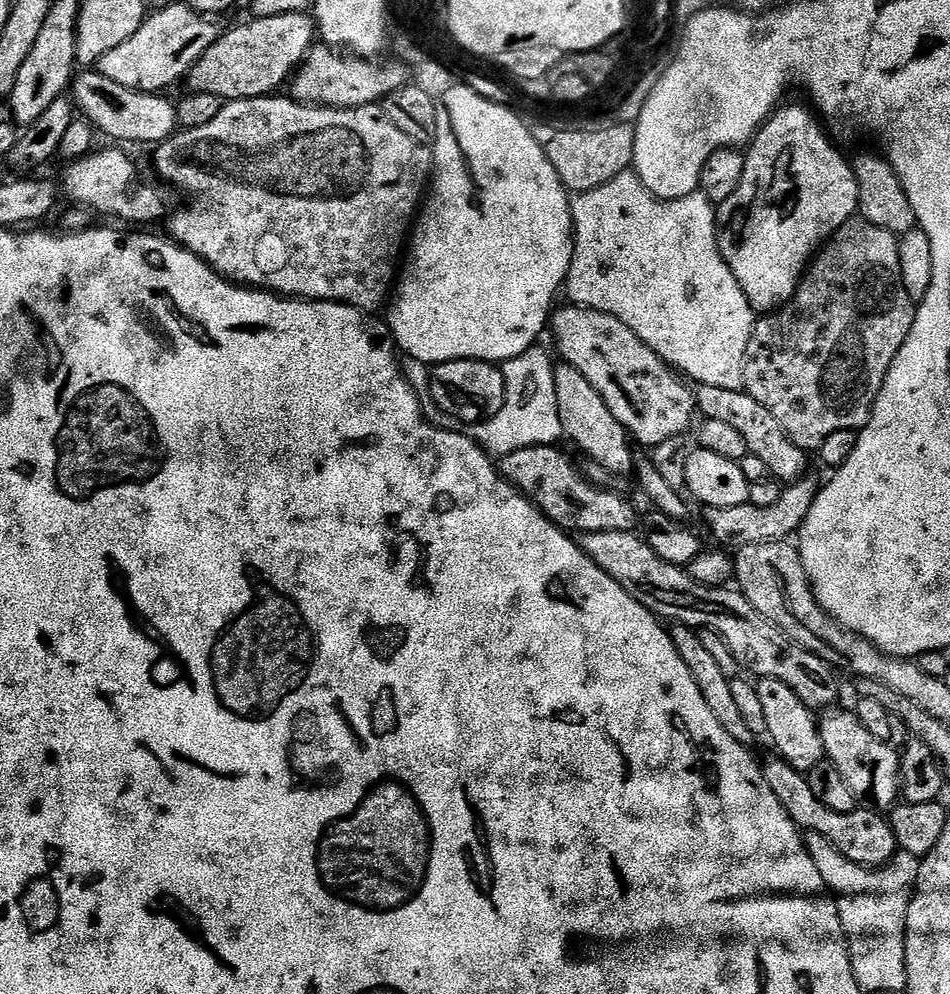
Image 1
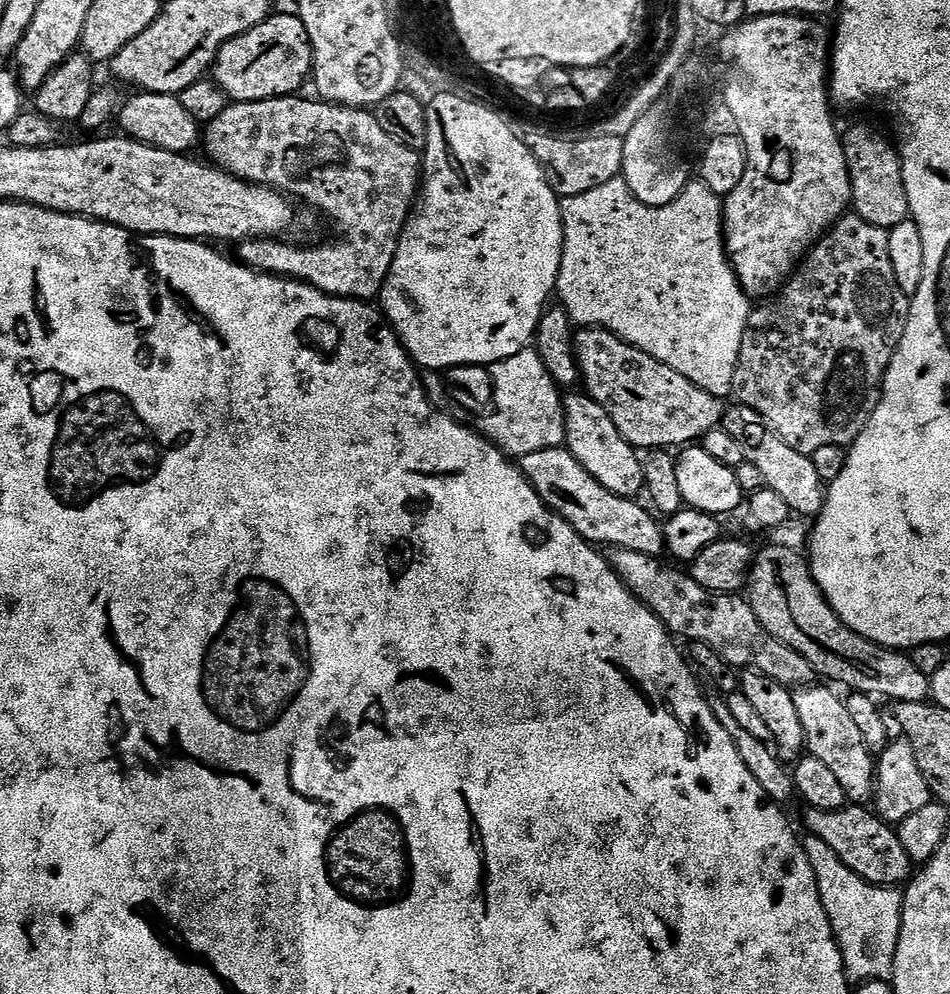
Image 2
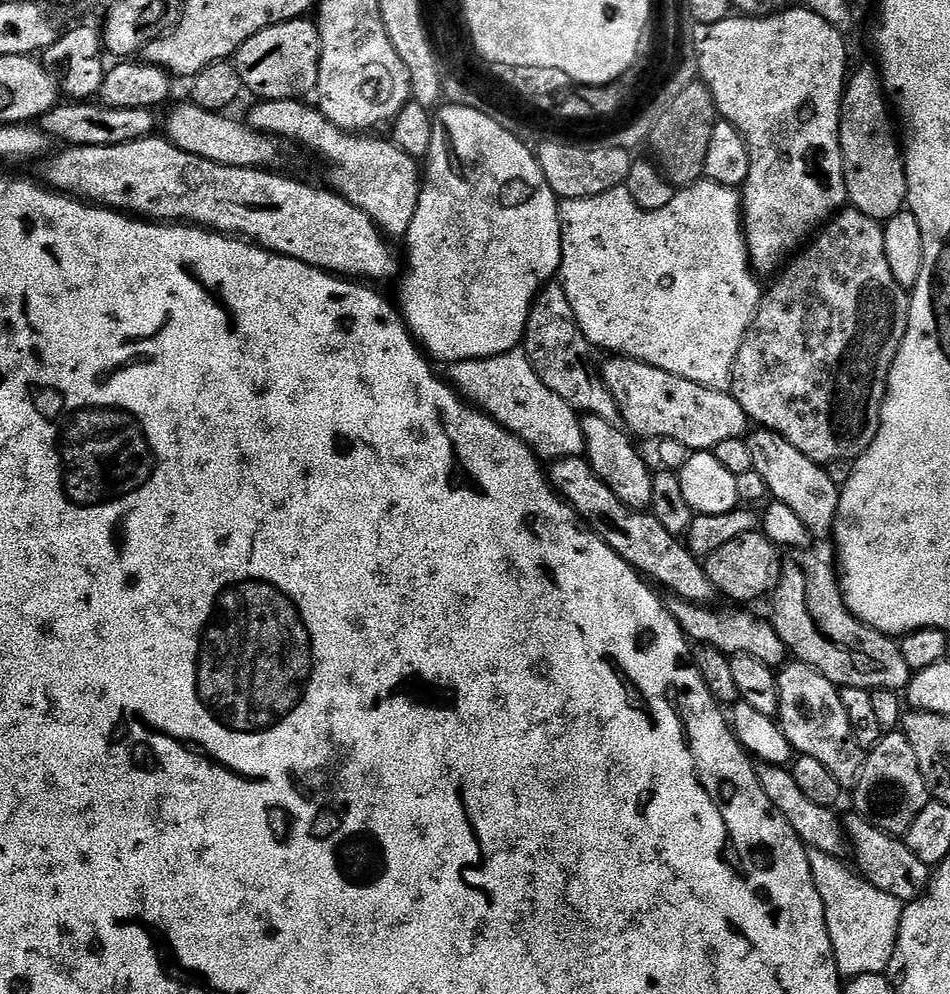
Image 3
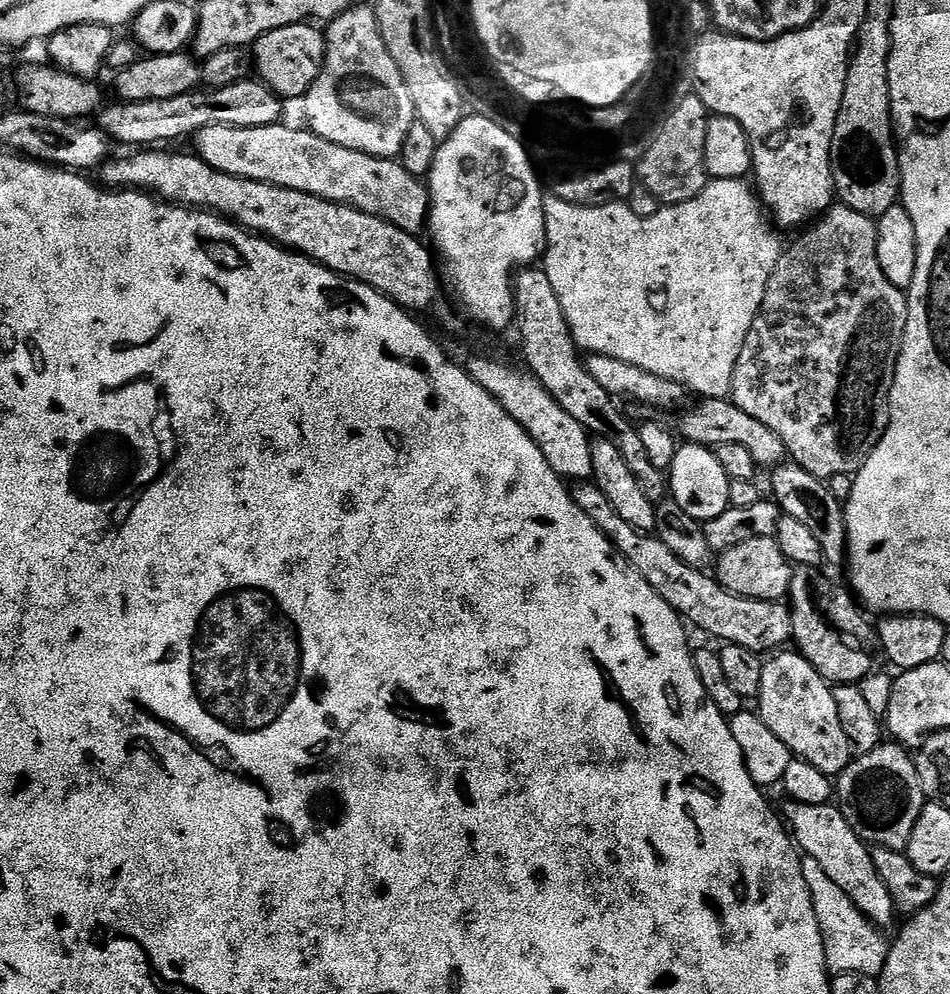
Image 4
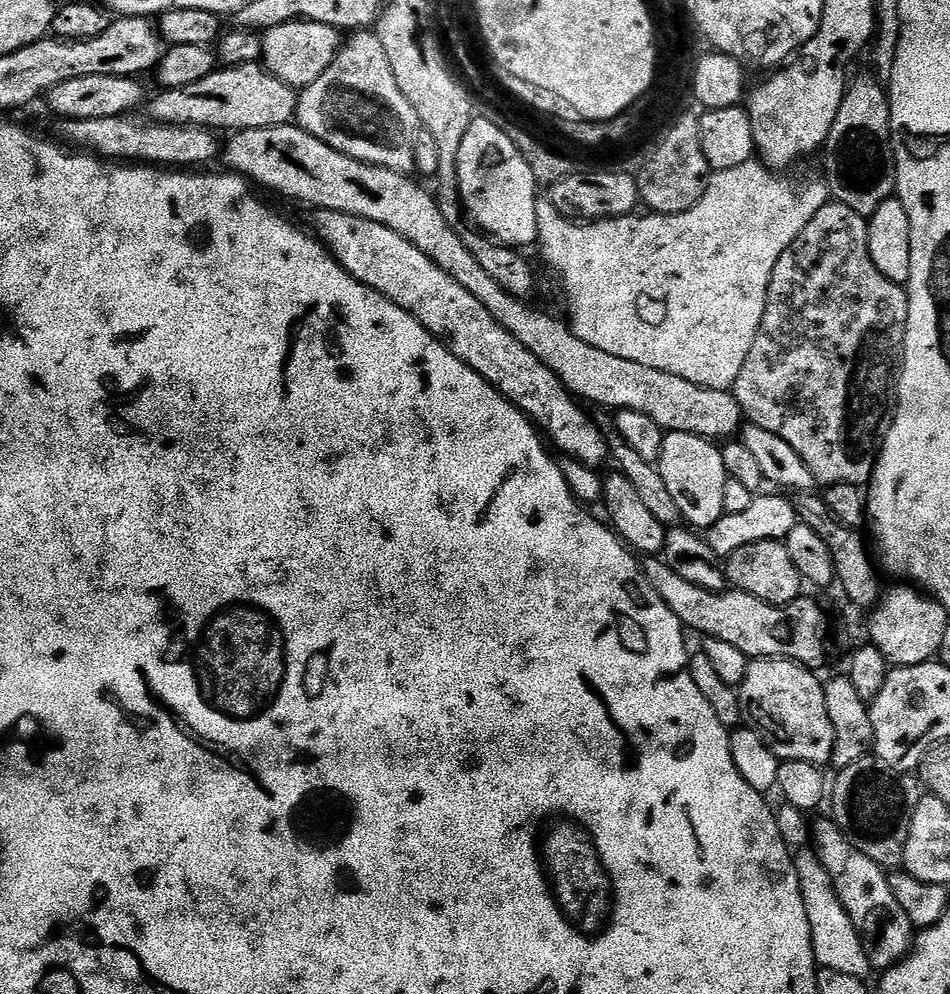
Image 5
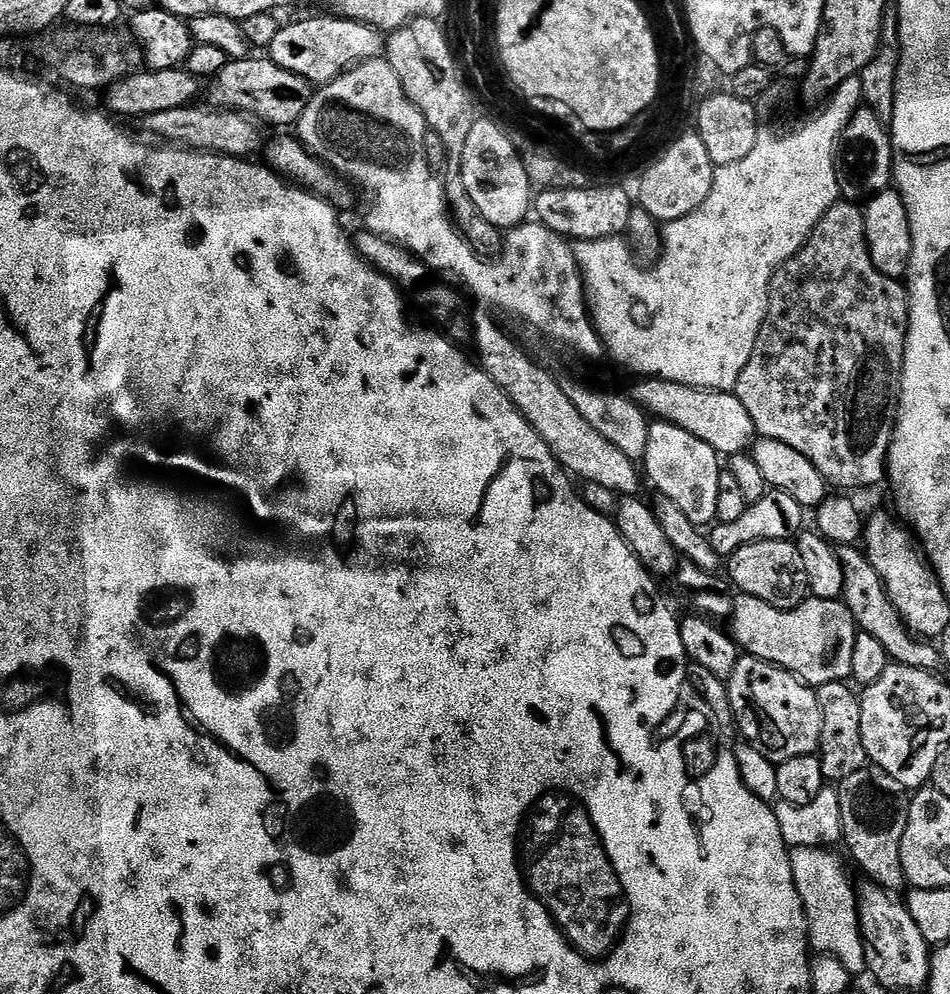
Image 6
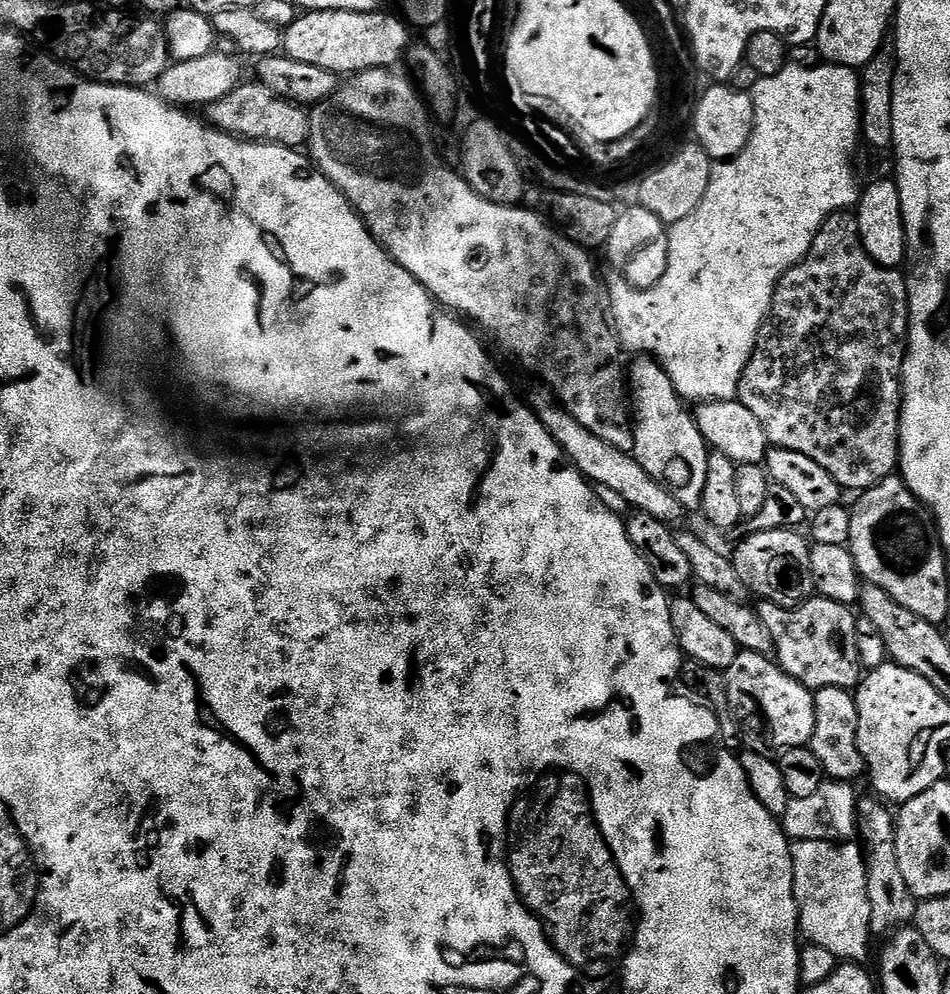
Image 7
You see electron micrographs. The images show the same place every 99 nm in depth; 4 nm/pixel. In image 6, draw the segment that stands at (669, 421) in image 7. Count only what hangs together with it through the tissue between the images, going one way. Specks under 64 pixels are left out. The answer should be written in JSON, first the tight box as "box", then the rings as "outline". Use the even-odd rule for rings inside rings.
{"box":[642,419,722,526],"outline":[[[657,419],[648,426],[648,445],[642,468],[646,476],[648,471],[657,488],[655,491],[676,503],[690,522],[708,526],[716,520],[722,460],[709,444],[666,420]]]}

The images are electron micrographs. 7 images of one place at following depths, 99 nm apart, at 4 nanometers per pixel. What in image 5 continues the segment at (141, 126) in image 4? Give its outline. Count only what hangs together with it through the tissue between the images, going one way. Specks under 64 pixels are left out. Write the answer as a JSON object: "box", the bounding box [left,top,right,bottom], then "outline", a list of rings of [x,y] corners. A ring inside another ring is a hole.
{"box":[146,63,297,130],"outline":[[[263,63],[239,64],[233,68],[217,67],[216,71],[206,74],[198,82],[190,82],[190,86],[178,86],[157,91],[157,96],[147,101],[146,112],[154,120],[163,124],[197,124],[200,128],[221,130],[239,130],[242,128],[269,128],[293,123],[296,114],[297,89],[284,80],[280,80],[264,67]]]}

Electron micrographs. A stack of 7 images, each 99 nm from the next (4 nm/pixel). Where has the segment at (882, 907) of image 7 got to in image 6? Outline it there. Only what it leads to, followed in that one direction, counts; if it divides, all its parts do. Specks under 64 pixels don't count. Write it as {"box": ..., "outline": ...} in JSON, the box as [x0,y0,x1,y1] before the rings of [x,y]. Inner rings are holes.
{"box":[838,766,909,893],"outline":[[[866,766],[850,774],[850,778],[839,781],[838,793],[841,802],[841,830],[843,843],[848,843],[852,851],[852,860],[865,872],[867,879],[873,884],[887,888],[889,892],[899,893],[900,887],[905,887],[904,871],[902,870],[902,854],[900,843],[902,834],[906,834],[906,818],[908,817],[909,789],[902,786],[902,782],[894,782],[886,770],[875,766]]]}

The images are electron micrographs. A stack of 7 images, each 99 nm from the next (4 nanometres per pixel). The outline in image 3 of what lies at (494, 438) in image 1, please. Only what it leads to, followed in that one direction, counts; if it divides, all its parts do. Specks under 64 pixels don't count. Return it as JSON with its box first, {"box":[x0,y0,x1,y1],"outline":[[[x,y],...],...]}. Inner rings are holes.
{"box":[462,350,583,458],"outline":[[[523,350],[491,356],[485,360],[466,360],[462,368],[463,395],[499,422],[507,432],[513,432],[537,457],[563,458],[583,453],[581,417],[552,390],[547,389],[546,382],[538,378],[530,358]]]}

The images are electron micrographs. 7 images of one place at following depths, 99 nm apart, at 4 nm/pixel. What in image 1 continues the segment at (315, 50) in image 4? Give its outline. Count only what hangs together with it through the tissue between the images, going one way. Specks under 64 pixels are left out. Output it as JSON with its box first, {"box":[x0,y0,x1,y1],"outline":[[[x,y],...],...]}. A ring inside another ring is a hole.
{"box":[186,13,314,100],"outline":[[[305,13],[278,14],[278,18],[252,18],[249,24],[225,31],[202,54],[202,58],[186,77],[187,87],[193,92],[214,94],[221,100],[253,100],[273,95],[291,81],[313,47],[314,24]]]}

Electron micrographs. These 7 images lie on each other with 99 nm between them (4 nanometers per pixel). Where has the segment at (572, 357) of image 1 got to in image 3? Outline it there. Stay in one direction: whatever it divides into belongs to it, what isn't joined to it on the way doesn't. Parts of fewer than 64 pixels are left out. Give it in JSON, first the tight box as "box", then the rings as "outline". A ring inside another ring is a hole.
{"box":[602,356,749,452],"outline":[[[628,356],[608,358],[602,375],[604,385],[614,394],[614,402],[618,402],[623,427],[633,437],[645,436],[653,442],[673,440],[692,452],[707,452],[715,450],[718,442],[726,442],[726,438],[741,438],[749,431],[748,415],[731,391],[707,388]]]}

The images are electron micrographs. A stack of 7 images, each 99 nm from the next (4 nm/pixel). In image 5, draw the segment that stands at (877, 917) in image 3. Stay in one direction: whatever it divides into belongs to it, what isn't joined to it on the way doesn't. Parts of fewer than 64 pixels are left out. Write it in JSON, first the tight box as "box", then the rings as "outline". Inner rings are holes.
{"box":[795,846,874,978],"outline":[[[804,846],[795,853],[796,873],[798,882],[802,886],[802,898],[806,902],[806,918],[810,918],[810,934],[816,962],[820,968],[838,970],[838,974],[854,974],[861,978],[868,978],[874,972],[864,942],[860,939],[860,932],[850,922],[850,914],[842,906],[832,884],[830,874],[822,866],[811,847]]]}

